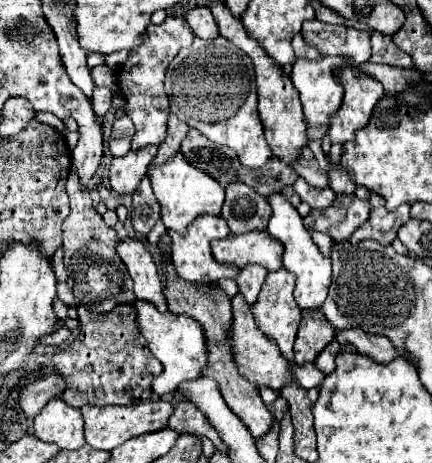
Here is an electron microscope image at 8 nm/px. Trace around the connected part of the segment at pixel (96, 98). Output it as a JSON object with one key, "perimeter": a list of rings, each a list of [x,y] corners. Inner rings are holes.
{"perimeter":[[[95,88],[93,90],[93,98],[91,98],[91,106],[95,110],[97,116],[105,116],[111,108],[111,90],[109,88]]]}

